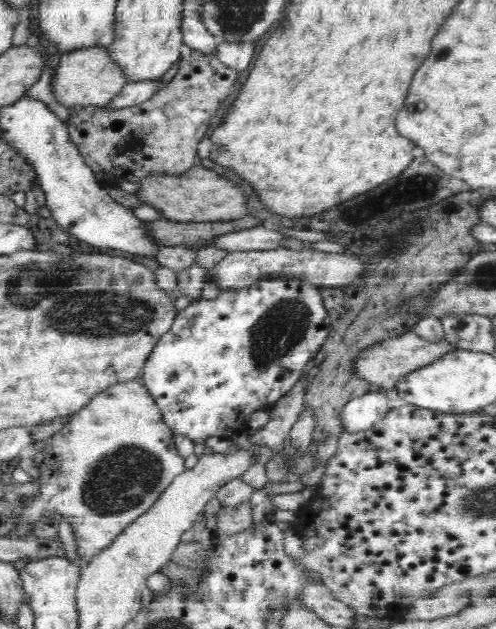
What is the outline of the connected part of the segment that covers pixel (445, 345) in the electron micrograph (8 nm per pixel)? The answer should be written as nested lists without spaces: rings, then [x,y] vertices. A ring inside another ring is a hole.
[[[412,330],[402,336],[379,342],[367,348],[359,356],[355,367],[360,377],[364,377],[373,384],[380,385],[387,390],[396,386],[401,376],[406,375],[407,372],[435,363],[436,360],[446,356],[449,352],[458,349],[460,348],[451,342],[447,336],[442,336],[440,340],[428,340]]]

